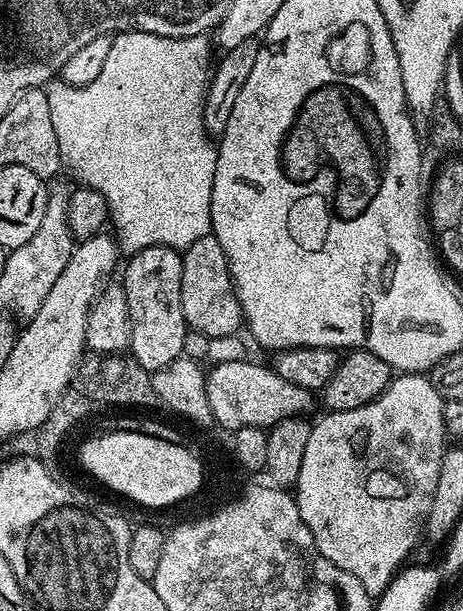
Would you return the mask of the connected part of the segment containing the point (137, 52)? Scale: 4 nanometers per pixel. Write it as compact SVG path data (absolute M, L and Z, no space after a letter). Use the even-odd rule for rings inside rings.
M122 31L112 36L113 44L111 50L107 53L107 62L104 63L103 69L99 73L99 77L95 77L95 81L91 81L91 85L86 87L66 87L64 85L53 85L48 88L49 104L51 105L51 125L55 125L55 137L59 137L59 153L61 154L64 166L71 167L78 175L80 182L86 187L95 189L99 193L103 193L103 197L109 202L109 218L112 226L117 226L115 230L115 238L122 252L136 253L147 249L148 247L171 247L174 249L184 249L190 247L195 241L199 241L199 237L210 234L211 231L211 185L215 185L215 161L217 160L216 146L211 142L210 136L207 134L204 125L204 117L202 115L202 107L204 105L206 86L211 76L211 61L209 63L209 43L205 35L192 35L186 39L172 39L171 37L159 37L152 35L146 31Z

